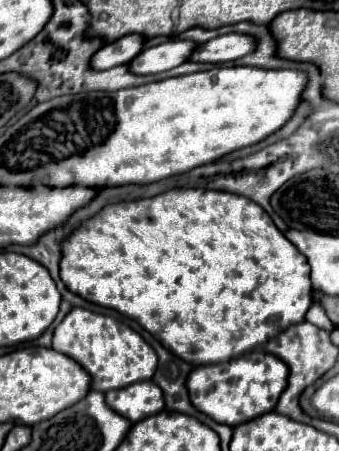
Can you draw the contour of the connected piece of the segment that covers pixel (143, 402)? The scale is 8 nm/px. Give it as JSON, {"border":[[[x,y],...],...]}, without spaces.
{"border":[[[152,380],[134,382],[132,386],[120,390],[110,390],[106,392],[106,402],[132,424],[164,410],[164,394]]]}

